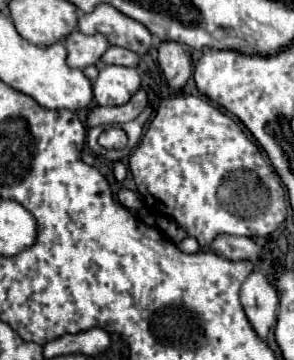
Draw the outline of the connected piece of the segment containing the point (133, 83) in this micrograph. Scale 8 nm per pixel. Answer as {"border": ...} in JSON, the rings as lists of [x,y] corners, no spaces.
{"border":[[[105,65],[93,81],[93,97],[99,105],[125,105],[139,89],[141,77],[137,69],[123,65]]]}

